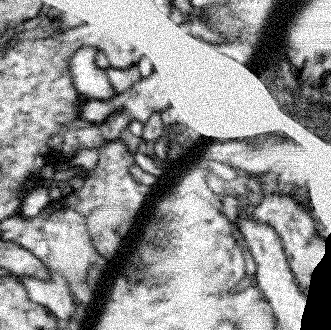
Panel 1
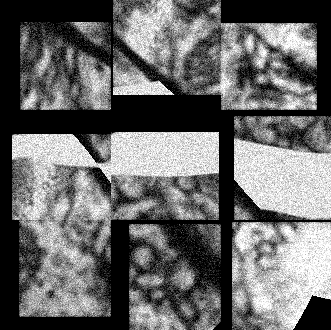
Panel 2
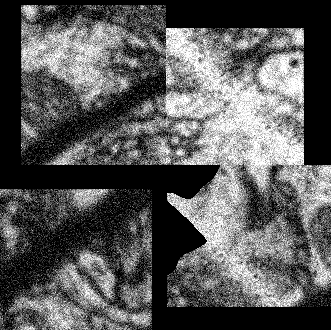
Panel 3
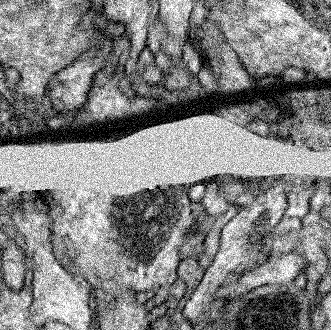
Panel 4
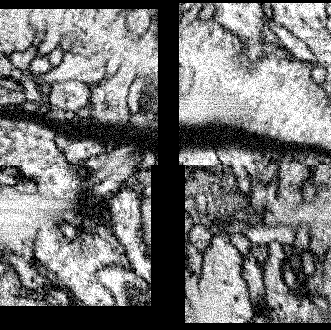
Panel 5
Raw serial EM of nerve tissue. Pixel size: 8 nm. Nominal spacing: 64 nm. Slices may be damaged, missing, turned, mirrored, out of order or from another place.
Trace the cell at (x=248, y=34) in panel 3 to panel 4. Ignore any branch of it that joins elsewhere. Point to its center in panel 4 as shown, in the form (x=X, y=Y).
(x=157, y=37)

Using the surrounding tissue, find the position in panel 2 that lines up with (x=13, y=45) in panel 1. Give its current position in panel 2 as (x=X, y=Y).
(x=252, y=318)

